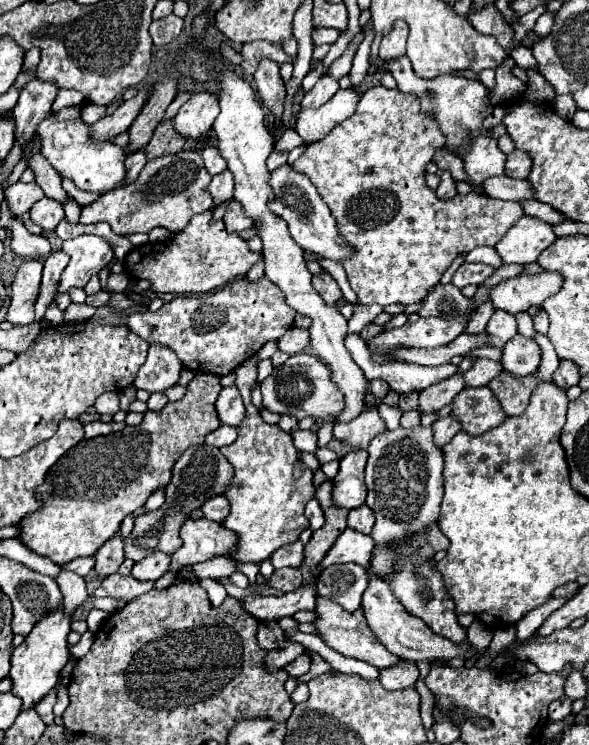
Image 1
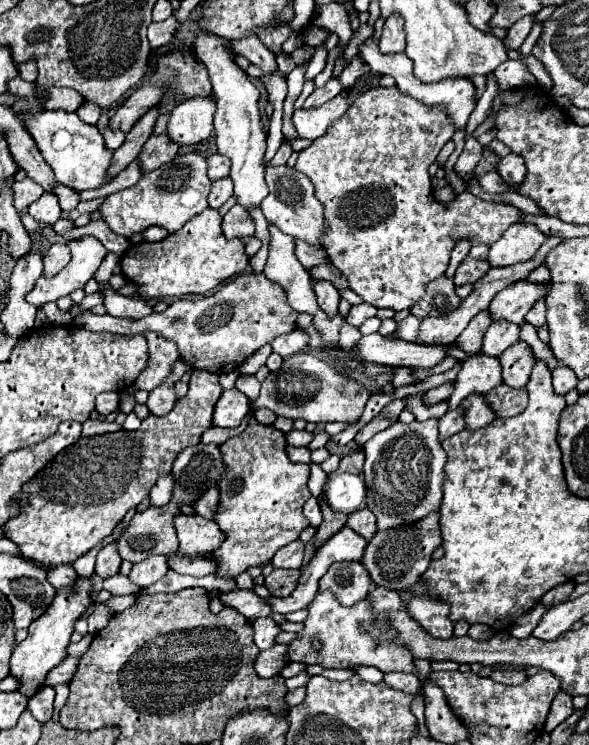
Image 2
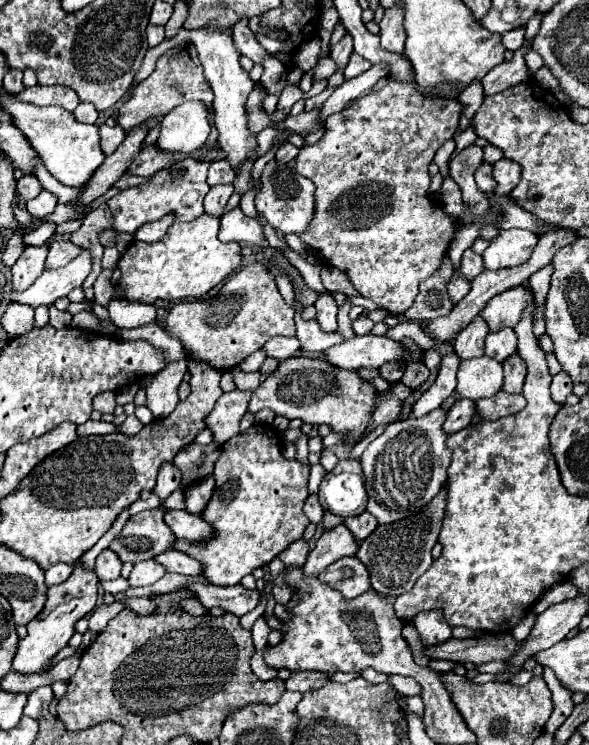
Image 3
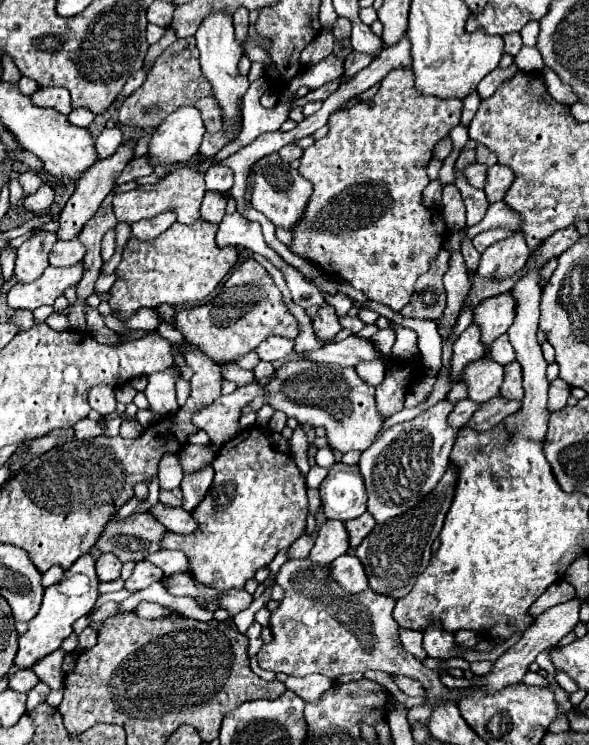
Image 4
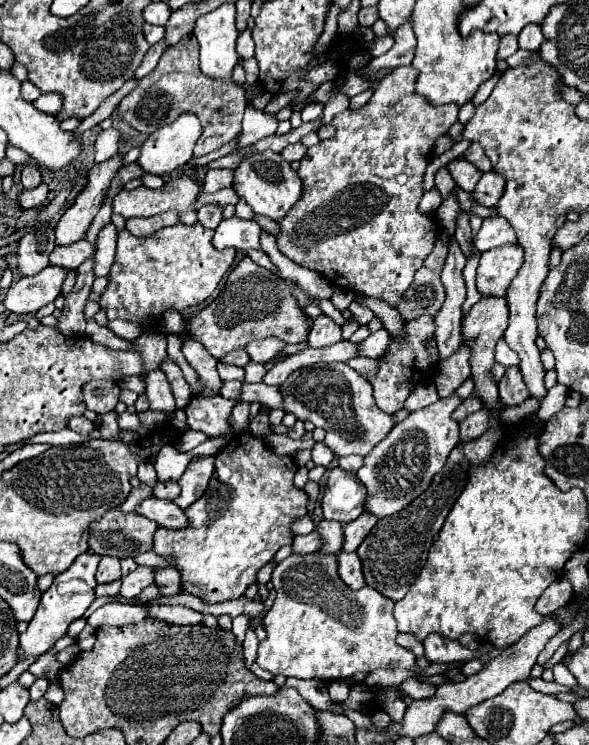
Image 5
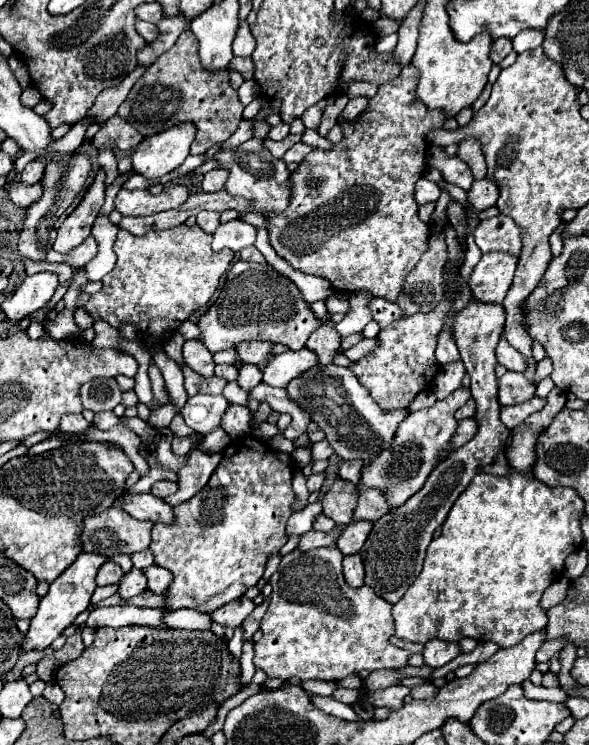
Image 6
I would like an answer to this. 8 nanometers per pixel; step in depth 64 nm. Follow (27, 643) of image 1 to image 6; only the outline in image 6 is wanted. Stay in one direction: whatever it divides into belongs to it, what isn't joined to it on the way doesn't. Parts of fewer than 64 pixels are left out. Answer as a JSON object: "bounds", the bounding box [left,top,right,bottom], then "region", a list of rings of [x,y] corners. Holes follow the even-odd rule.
{"bounds":[24,552,108,650],"region":[[[82,552],[80,556],[76,556],[76,560],[50,584],[50,590],[48,594],[40,600],[40,606],[38,606],[38,612],[36,616],[30,620],[30,630],[26,634],[26,642],[24,642],[24,650],[44,650],[52,644],[54,638],[58,638],[62,634],[62,630],[66,626],[70,626],[74,622],[74,618],[84,612],[90,604],[90,596],[96,588],[96,574],[100,570],[100,566],[106,562],[108,558],[100,556],[100,554],[88,554],[88,552]]]}

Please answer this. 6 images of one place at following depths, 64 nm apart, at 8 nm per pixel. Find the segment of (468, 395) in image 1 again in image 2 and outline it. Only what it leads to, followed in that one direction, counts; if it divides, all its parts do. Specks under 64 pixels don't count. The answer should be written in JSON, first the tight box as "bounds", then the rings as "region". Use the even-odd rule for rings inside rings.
{"bounds":[462,394,496,430],"region":[[[470,394],[466,400],[462,400],[462,406],[464,406],[464,416],[466,416],[466,428],[470,430],[484,428],[496,418],[490,406],[484,402],[484,396],[480,394]]]}

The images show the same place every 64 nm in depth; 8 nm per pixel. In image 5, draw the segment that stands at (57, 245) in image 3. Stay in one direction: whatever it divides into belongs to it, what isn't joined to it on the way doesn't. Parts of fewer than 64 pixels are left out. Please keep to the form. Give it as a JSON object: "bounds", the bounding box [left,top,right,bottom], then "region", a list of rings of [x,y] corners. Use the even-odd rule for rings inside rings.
{"bounds":[50,240,94,270],"region":[[[80,240],[78,244],[72,246],[56,246],[54,252],[50,254],[50,264],[76,270],[92,254],[94,254],[94,244],[90,244],[88,240]]]}

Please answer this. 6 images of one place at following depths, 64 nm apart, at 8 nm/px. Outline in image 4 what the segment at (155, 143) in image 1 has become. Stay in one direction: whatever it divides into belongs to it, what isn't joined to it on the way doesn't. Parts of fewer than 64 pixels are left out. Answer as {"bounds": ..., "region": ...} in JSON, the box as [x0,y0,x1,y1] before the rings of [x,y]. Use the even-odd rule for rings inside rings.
{"bounds":[116,156,154,186],"region":[[[146,156],[136,158],[136,160],[128,162],[126,168],[120,172],[120,176],[116,178],[116,186],[124,184],[124,182],[130,182],[130,180],[136,180],[136,178],[140,178],[140,176],[148,176],[148,174],[152,174],[152,172],[154,172],[154,168],[148,164]]]}

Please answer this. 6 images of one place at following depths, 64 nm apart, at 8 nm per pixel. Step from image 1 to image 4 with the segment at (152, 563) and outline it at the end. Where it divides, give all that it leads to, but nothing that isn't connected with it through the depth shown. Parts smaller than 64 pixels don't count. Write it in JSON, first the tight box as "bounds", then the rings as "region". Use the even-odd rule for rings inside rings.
{"bounds":[124,562,164,592],"region":[[[138,562],[132,576],[124,582],[124,588],[130,592],[136,592],[136,590],[150,586],[152,582],[160,582],[162,576],[164,576],[164,572],[158,566],[150,564],[150,562]]]}

